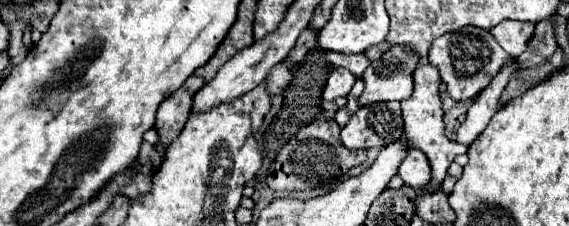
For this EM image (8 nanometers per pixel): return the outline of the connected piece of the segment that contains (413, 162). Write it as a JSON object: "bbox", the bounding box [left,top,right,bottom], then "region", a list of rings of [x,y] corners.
{"bbox":[399,148,431,190],"region":[[[409,148],[407,158],[399,166],[399,176],[405,180],[407,186],[421,190],[431,178],[431,168],[425,154],[417,148]]]}

